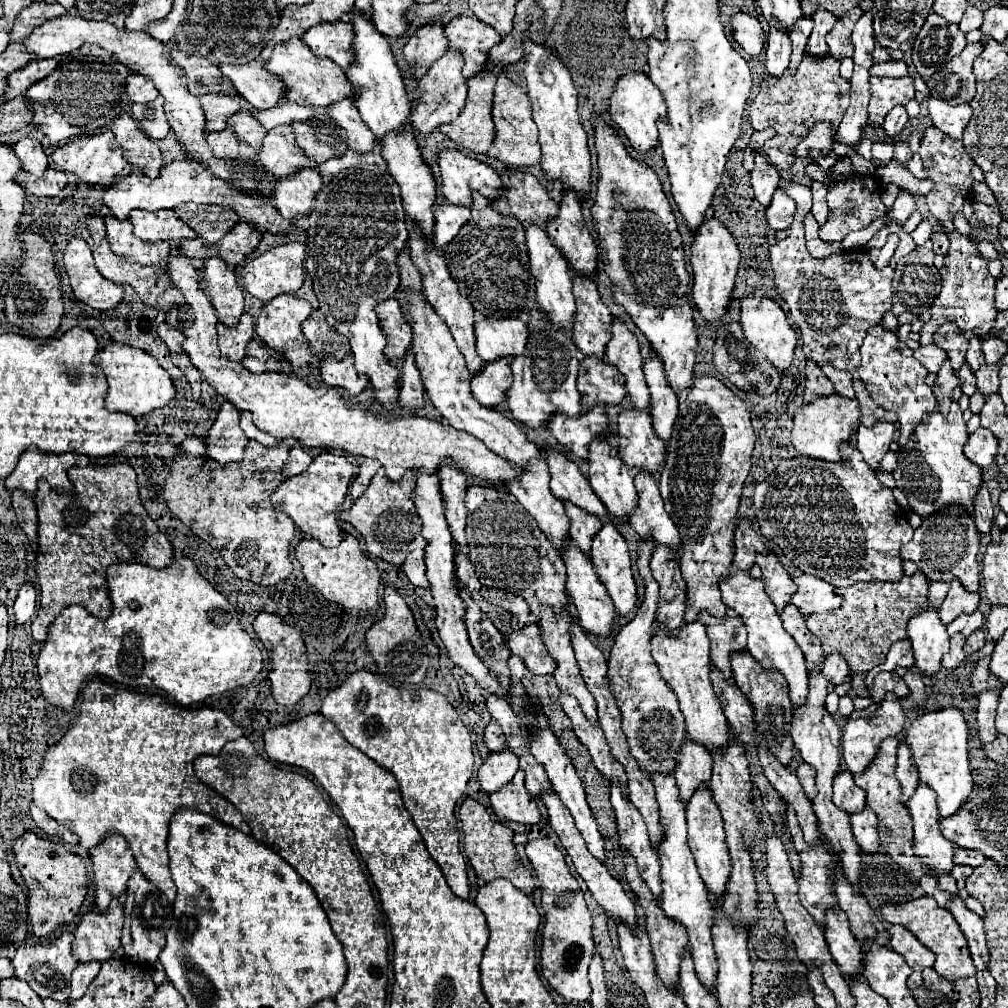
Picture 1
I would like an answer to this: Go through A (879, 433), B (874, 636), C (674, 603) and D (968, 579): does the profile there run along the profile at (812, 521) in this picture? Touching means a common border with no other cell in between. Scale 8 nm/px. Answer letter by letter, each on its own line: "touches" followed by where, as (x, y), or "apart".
A: touches (862, 458)
B: touches (871, 581)
C: apart
D: touches (904, 544)

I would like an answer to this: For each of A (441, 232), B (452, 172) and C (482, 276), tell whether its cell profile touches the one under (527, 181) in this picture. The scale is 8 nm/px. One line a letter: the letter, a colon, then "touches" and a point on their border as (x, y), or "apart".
A: apart
B: touches (502, 192)
C: touches (506, 215)

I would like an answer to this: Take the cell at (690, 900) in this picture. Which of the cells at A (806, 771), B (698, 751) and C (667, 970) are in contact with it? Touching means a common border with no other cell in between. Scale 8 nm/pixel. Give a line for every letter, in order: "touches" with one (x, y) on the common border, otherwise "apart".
A: apart
B: touches (678, 791)
C: touches (676, 923)

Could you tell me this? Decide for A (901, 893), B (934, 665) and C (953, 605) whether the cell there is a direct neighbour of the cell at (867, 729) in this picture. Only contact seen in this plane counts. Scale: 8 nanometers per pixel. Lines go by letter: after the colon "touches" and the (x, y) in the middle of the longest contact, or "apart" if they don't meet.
A: touches (876, 753)
B: apart
C: apart

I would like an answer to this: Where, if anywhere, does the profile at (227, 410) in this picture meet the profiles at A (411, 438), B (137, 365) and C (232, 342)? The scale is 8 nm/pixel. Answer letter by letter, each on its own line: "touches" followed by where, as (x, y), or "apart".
A: touches (234, 405)
B: apart
C: apart

